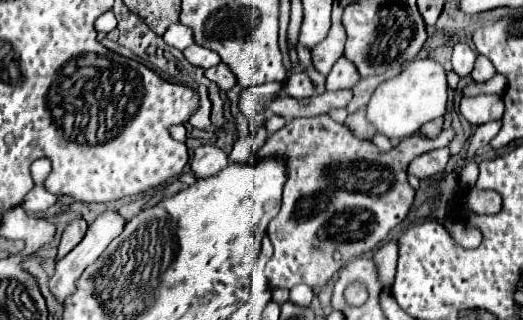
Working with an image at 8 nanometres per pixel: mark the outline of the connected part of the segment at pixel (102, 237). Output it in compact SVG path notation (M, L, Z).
M103 211L87 229L81 243L67 253L55 267L55 273L49 281L51 293L57 297L59 303L63 303L73 291L75 283L81 277L81 273L107 249L107 245L123 231L125 219L117 211Z

